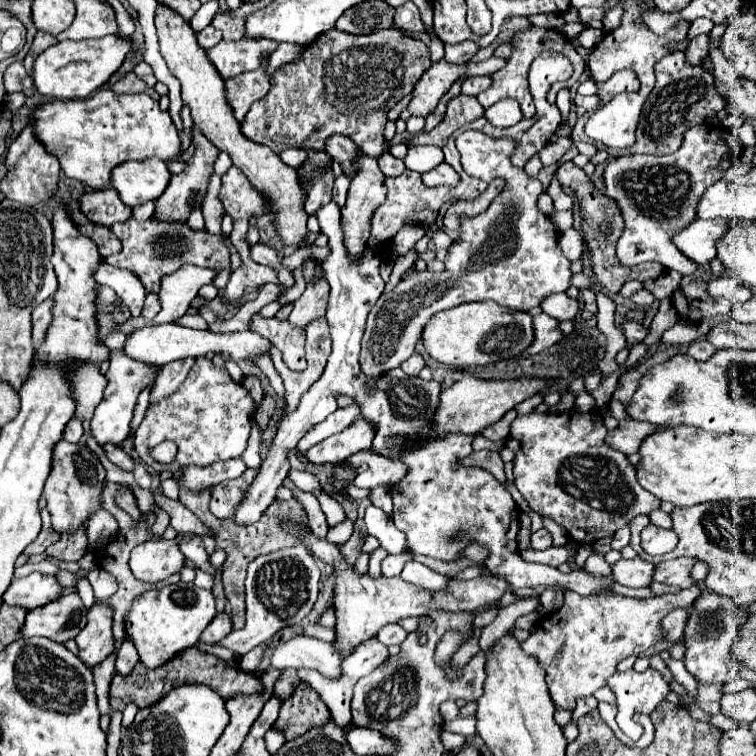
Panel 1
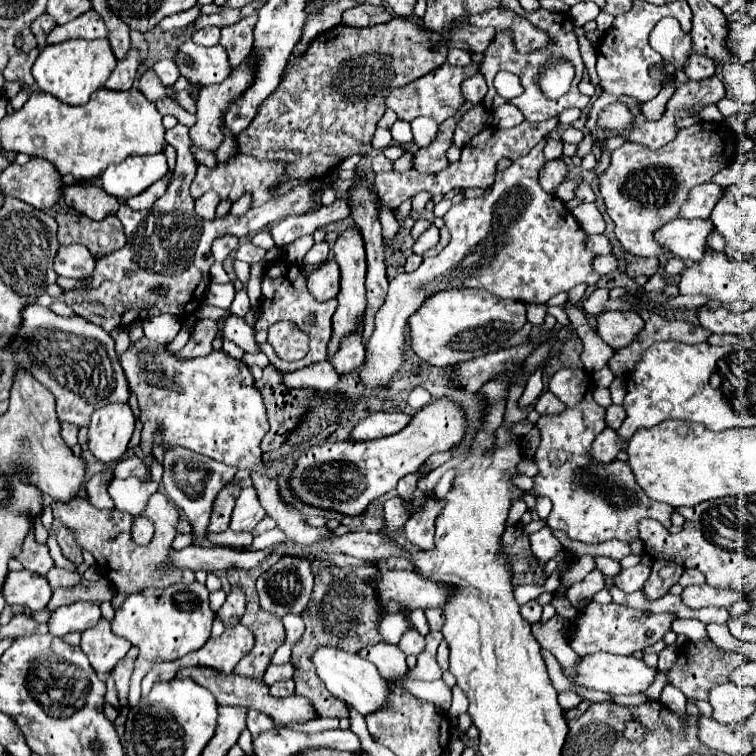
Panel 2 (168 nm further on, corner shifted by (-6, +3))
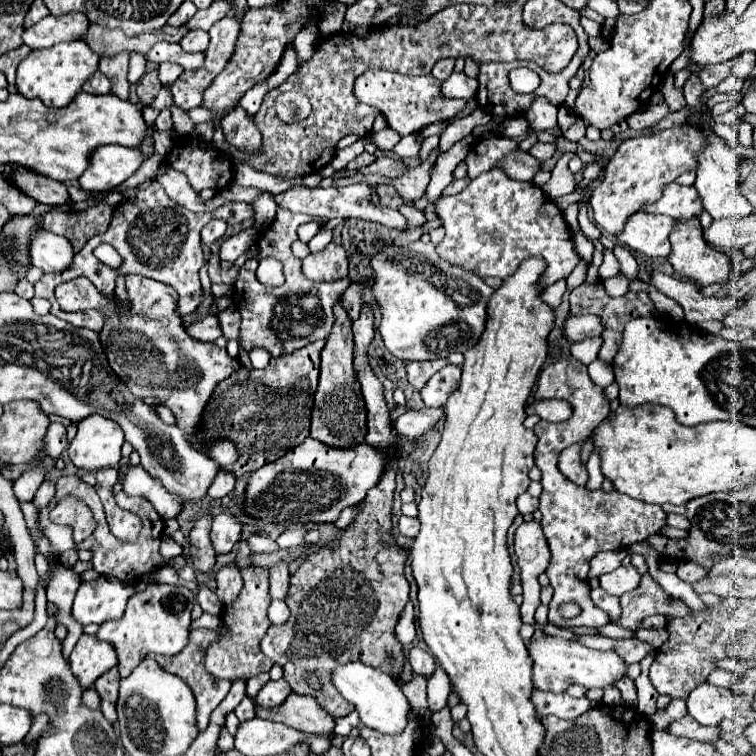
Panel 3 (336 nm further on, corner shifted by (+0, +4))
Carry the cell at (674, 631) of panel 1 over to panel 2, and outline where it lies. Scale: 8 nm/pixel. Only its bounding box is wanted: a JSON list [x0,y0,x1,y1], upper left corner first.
[681,584,743,610]

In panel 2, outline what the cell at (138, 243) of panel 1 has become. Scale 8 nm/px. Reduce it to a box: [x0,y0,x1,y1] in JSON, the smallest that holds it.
[37,124,313,332]

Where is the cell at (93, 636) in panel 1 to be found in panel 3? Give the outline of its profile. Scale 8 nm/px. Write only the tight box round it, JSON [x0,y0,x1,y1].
[71,635,117,689]

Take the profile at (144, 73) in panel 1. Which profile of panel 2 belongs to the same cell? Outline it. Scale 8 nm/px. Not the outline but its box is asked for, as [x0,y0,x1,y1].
[153,60,179,86]

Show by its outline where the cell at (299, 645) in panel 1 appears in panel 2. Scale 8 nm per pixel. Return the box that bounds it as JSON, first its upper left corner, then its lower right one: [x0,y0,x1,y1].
[311,646,389,716]

